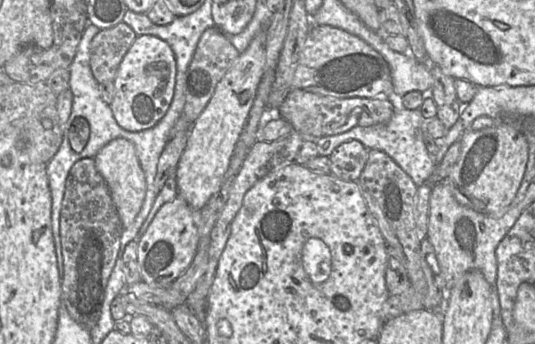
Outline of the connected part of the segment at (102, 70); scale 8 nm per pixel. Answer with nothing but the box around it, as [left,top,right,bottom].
[90,22,137,84]

